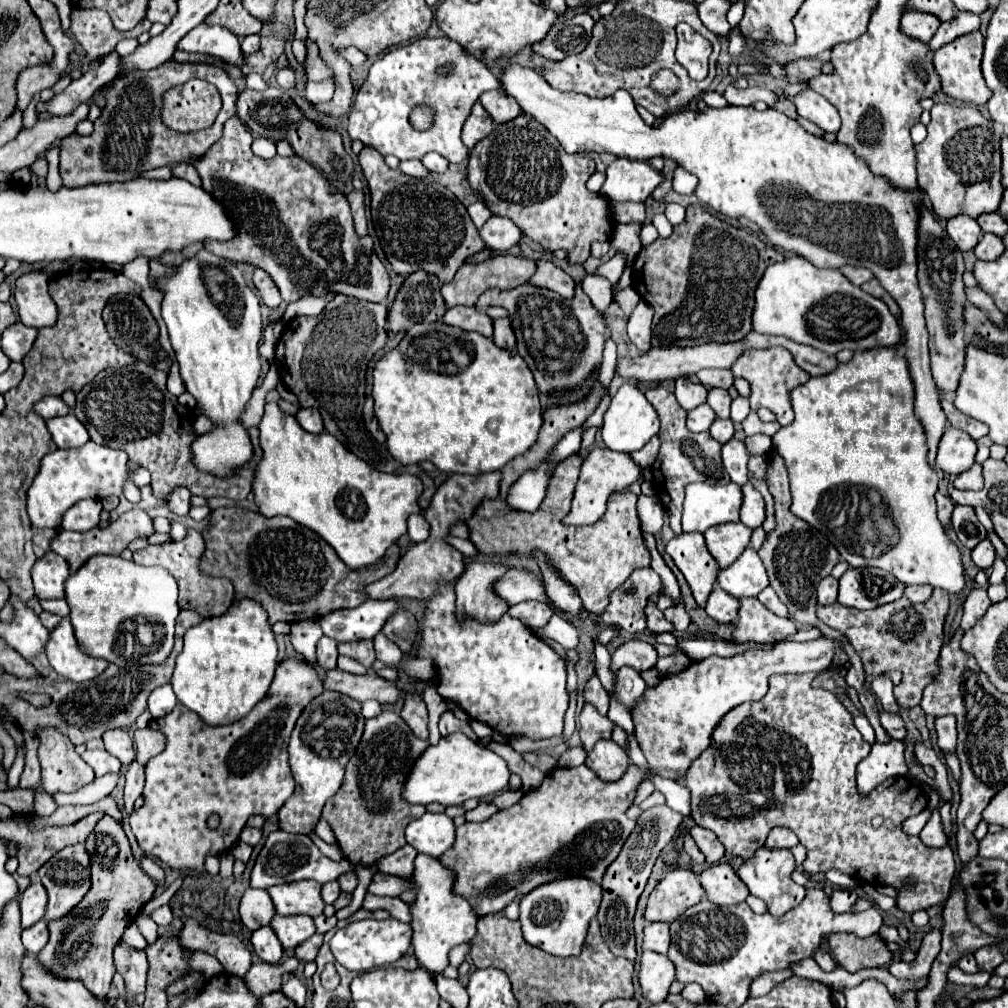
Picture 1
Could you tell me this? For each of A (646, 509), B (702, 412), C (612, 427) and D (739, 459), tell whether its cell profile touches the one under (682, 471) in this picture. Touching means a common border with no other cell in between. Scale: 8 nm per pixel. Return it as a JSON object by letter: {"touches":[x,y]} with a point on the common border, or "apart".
{"A":{"touches":[661,503]},"B":{"touches":[689,429]},"C":{"touches":[655,410]},"D":{"touches":[723,465]}}

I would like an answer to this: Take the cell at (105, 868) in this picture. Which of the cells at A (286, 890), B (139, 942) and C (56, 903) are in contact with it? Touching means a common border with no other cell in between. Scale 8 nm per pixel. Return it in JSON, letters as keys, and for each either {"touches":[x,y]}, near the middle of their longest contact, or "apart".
{"A":"apart","B":{"touches":[127,925]},"C":{"touches":[87,889]}}

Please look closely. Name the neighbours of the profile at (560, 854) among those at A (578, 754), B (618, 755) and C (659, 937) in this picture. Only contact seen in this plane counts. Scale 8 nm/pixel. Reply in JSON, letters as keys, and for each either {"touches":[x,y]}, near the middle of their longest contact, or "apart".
{"A":{"touches":[571,766]},"B":{"touches":[602,778]},"C":"apart"}

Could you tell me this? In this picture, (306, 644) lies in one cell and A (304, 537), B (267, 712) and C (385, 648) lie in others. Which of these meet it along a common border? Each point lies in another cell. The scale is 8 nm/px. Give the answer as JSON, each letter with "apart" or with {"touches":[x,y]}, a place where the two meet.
{"A":{"touches":[304,619]},"B":{"touches":[305,659]},"C":"apart"}

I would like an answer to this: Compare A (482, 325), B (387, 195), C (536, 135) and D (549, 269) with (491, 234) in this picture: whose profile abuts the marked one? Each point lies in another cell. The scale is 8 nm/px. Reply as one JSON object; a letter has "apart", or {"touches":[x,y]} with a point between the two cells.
{"A":"apart","B":{"touches":[481,238]},"C":{"touches":[512,221]},"D":"apart"}

